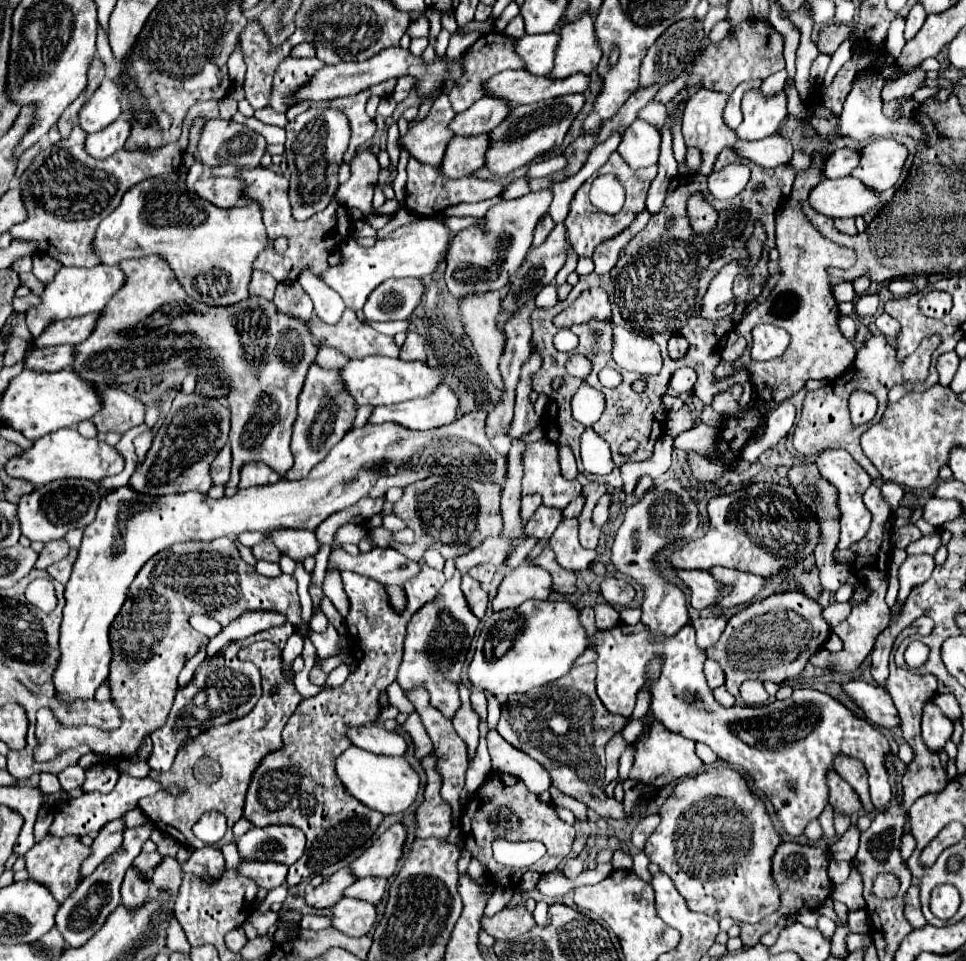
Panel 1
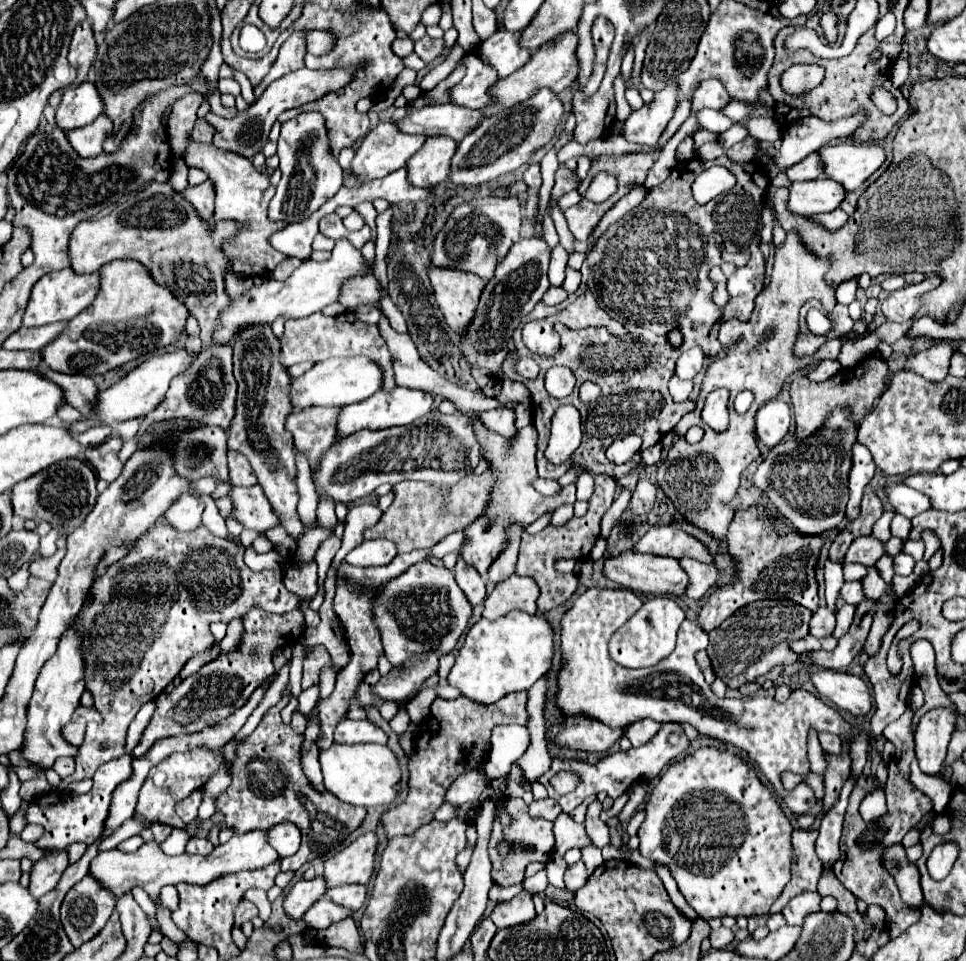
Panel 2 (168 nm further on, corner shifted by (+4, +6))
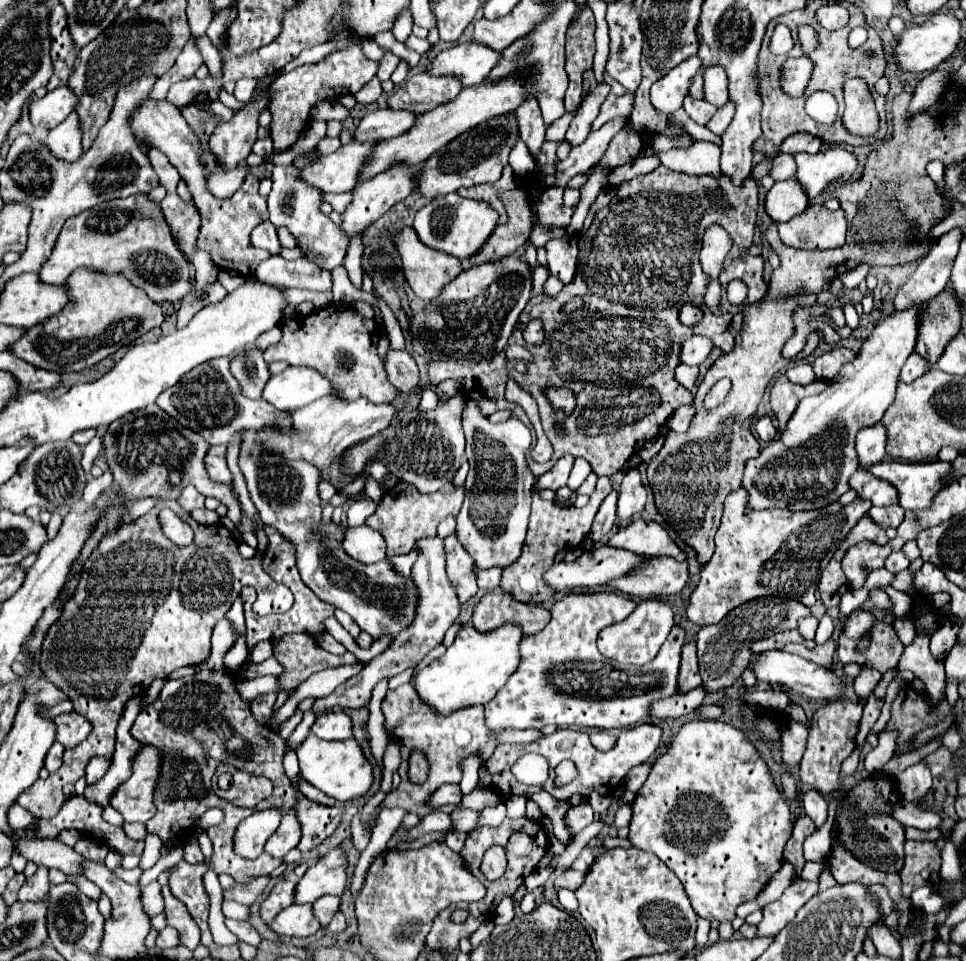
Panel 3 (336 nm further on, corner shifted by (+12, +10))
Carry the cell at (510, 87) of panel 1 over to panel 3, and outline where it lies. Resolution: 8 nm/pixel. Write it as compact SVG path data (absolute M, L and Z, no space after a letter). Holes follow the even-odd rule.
M413 74L407 82L389 96L389 108L429 112L445 102L451 102L463 90L459 78L437 78L435 74Z

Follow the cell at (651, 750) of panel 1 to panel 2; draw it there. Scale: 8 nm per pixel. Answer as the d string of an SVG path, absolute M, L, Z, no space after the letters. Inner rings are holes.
M663 724L661 730L659 730L647 744L643 744L643 746L639 746L639 748L631 748L631 750L627 750L627 752L617 752L617 758L605 756L605 758L601 758L597 764L589 764L589 762L583 762L583 760L569 760L569 758L559 758L559 756L555 756L555 758L551 760L551 768L549 768L543 776L539 776L537 782L541 782L541 784L547 788L549 798L553 798L553 800L563 808L563 812L571 812L571 810L577 808L587 796L593 796L593 794L597 794L597 792L607 792L607 796L611 796L611 798L615 800L615 798L619 798L619 796L629 788L629 784L633 784L635 780L645 780L645 782L653 780L665 766L669 766L671 762L675 762L677 758L681 758L681 756L687 752L687 748L689 748L689 740L687 740L683 728L681 728L679 724ZM571 768L583 776L583 784L577 786L573 792L561 796L561 794L557 794L557 792L551 788L549 780L551 780L551 776L553 776L555 772L571 770Z

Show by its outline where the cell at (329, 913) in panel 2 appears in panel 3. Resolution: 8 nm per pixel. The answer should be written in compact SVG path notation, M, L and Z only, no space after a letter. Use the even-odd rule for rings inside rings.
M291 904L289 908L277 914L271 928L279 936L303 936L305 938L305 936L315 934L321 928L321 924L317 922L317 918L313 918L311 904Z

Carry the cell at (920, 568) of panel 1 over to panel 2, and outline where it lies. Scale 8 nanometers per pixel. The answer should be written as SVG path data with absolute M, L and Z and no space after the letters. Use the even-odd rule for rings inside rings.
M899 552L893 558L893 568L895 568L895 574L899 576L909 576L913 572L913 566L915 566L915 560L905 552Z

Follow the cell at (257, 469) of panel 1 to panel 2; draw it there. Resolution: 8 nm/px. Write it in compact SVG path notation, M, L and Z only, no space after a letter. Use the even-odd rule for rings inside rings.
M229 450L227 462L229 462L229 476L235 486L255 486L257 484L257 480L253 478L253 472L249 470L249 462L245 462L243 454Z

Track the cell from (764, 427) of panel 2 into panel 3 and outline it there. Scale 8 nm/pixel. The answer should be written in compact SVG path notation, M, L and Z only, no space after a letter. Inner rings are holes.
M759 416L759 418L755 420L755 432L757 432L759 440L771 442L771 440L775 438L775 434L777 434L775 424L773 424L773 418L771 418L771 416Z

